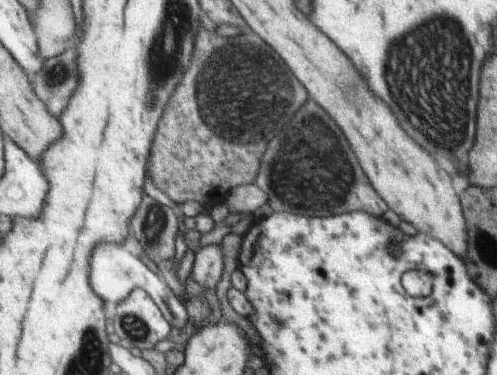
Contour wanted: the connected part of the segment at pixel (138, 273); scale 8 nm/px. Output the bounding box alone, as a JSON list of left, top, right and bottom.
[90,243,188,327]

